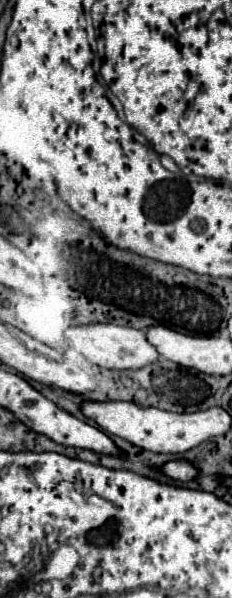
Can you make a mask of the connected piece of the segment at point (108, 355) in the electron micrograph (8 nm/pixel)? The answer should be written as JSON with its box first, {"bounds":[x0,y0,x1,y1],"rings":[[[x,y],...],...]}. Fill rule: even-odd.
{"bounds":[67,324,159,370],"rings":[[[89,324],[89,326],[71,328],[67,332],[67,338],[71,340],[71,346],[75,346],[81,354],[87,356],[89,362],[93,362],[101,368],[139,370],[153,362],[159,362],[159,352],[153,344],[149,344],[143,330],[123,328],[123,326],[115,326],[115,324]]]}

